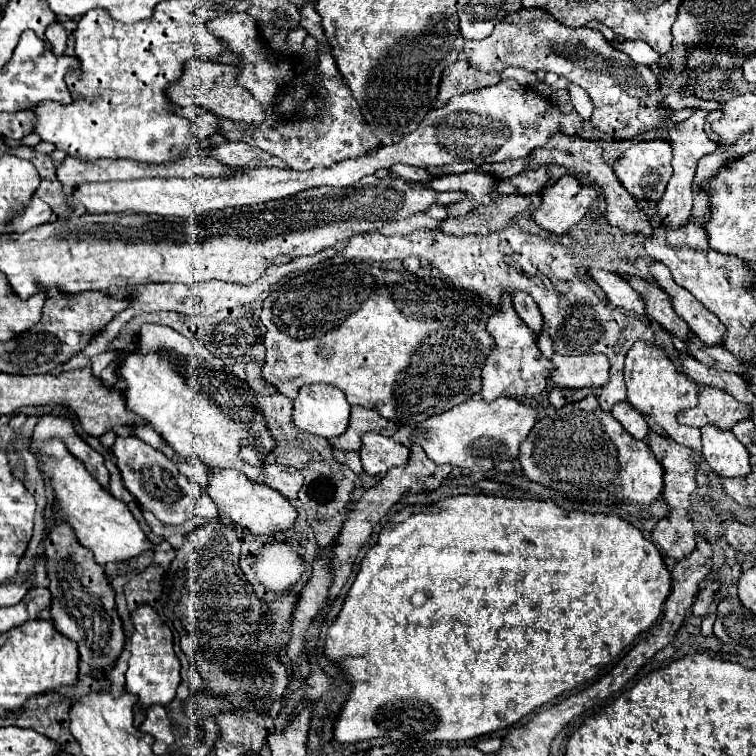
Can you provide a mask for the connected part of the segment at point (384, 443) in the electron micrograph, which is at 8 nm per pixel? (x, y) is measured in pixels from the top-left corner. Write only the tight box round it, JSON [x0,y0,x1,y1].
[360,433,410,475]

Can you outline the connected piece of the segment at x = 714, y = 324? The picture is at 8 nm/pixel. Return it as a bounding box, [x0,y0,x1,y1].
[650,261,726,347]

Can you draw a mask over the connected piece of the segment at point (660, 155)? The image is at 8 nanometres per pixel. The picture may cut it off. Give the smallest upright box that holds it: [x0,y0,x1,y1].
[614,139,672,203]

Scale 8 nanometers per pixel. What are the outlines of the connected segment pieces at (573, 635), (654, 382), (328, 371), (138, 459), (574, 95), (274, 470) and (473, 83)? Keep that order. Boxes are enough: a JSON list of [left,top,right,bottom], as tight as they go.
[[326,495,672,743],[624,341,700,465],[260,263,490,425],[112,435,202,525],[568,85,594,121],[262,463,302,501],[438,61,500,103]]

